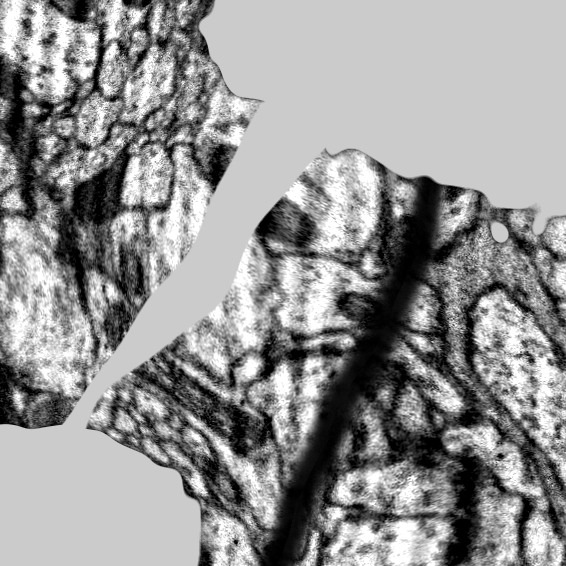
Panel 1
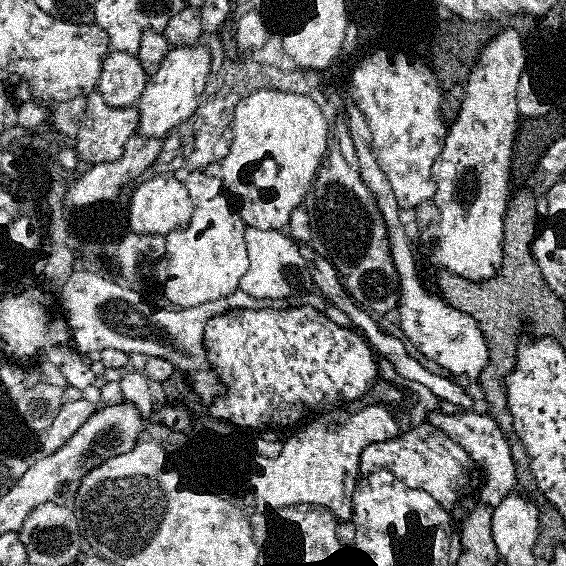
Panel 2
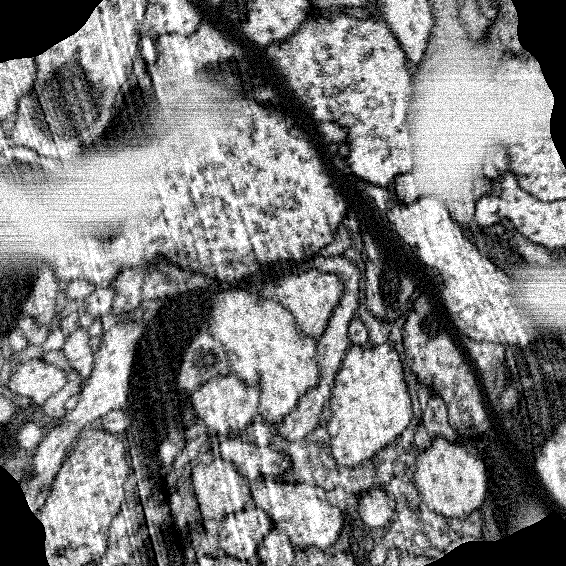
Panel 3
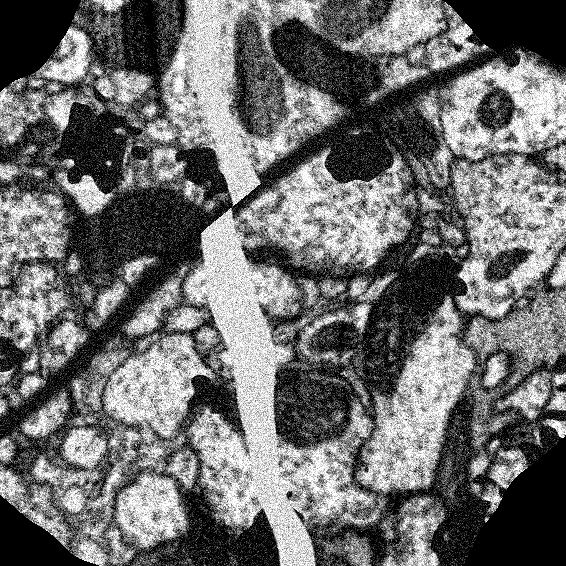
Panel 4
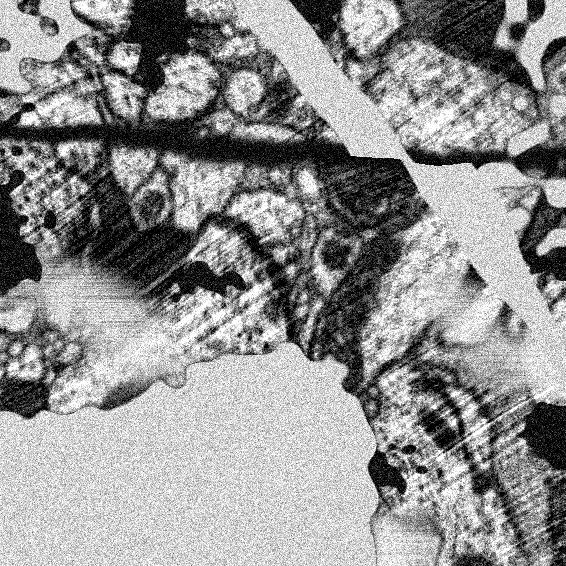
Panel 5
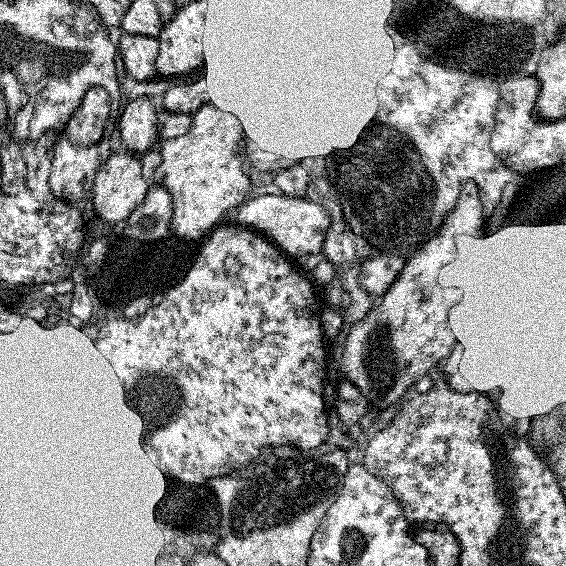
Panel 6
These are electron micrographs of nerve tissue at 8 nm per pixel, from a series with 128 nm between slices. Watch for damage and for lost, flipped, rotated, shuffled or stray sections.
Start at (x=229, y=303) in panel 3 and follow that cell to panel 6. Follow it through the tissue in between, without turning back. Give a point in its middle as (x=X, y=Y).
(x=199, y=163)

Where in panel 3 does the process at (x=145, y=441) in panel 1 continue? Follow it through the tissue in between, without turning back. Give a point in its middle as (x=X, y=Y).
(x=79, y=288)

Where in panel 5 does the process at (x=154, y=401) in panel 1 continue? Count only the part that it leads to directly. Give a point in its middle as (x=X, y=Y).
(x=71, y=353)

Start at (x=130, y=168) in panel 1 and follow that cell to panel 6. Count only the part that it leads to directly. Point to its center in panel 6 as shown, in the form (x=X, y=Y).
(x=118, y=191)

